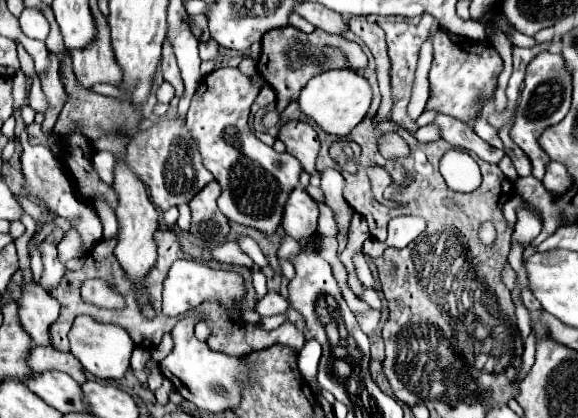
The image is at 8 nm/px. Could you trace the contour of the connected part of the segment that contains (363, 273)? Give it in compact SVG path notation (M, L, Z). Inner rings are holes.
M355 253L355 271L357 271L357 277L359 277L361 283L369 288L374 288L375 280L368 264L365 263L365 255L363 253Z

